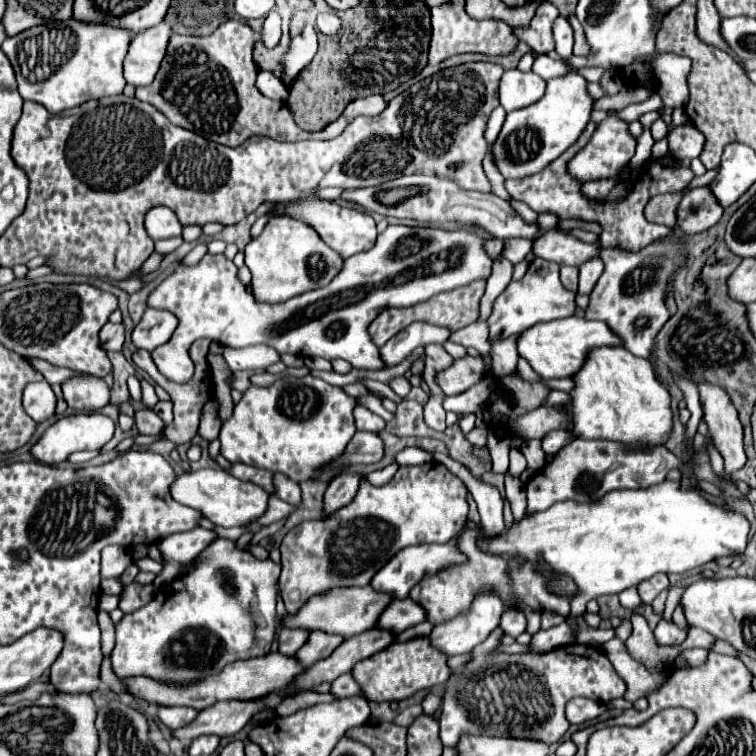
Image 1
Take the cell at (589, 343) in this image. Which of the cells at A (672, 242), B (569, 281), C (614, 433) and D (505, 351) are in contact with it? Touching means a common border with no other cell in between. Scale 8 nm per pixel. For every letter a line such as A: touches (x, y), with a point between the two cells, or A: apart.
A: touches (609, 327)
B: apart
C: touches (603, 346)
D: touches (516, 345)

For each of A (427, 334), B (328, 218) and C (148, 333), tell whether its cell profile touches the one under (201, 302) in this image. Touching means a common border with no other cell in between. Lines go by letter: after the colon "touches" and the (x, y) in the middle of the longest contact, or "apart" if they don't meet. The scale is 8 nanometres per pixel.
A: touches (381, 358)
B: touches (364, 250)
C: touches (174, 329)

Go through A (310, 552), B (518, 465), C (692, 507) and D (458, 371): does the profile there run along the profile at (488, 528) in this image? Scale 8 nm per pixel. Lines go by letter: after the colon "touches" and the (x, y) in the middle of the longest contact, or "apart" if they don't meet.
A: touches (453, 473)
B: apart
C: touches (495, 537)
D: apart

